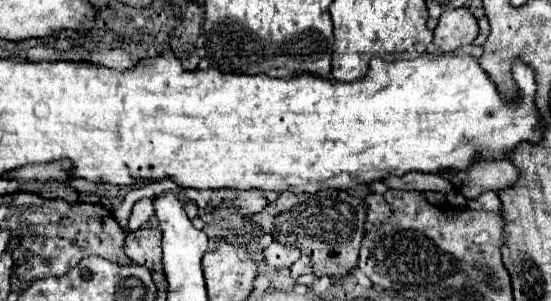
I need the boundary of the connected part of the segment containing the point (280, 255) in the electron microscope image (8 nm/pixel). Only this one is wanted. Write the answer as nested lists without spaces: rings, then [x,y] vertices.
[[[272,241],[264,249],[264,259],[266,259],[266,263],[270,263],[274,267],[290,267],[292,263],[296,263],[300,259],[300,249],[288,245],[288,243]]]

